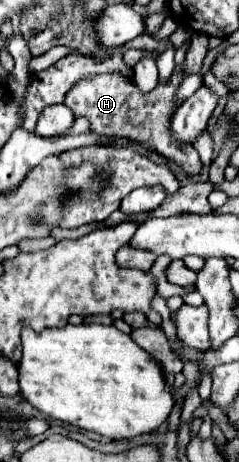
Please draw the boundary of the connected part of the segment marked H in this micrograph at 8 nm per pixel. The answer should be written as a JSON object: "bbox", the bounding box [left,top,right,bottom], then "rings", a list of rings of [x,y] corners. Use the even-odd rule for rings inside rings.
{"bbox":[66,71,202,177],"rings":[[[174,71],[168,83],[158,85],[158,89],[150,91],[150,95],[142,95],[136,83],[130,79],[122,79],[122,75],[98,75],[94,79],[74,85],[66,95],[66,105],[74,111],[76,117],[86,117],[94,133],[148,141],[150,147],[156,147],[160,155],[168,157],[170,161],[180,165],[186,175],[194,177],[194,175],[200,175],[202,171],[202,163],[200,163],[196,149],[194,147],[180,149],[180,147],[174,147],[174,143],[170,143],[170,119],[174,113],[174,91],[178,89],[180,83],[182,83],[182,75]]]}

